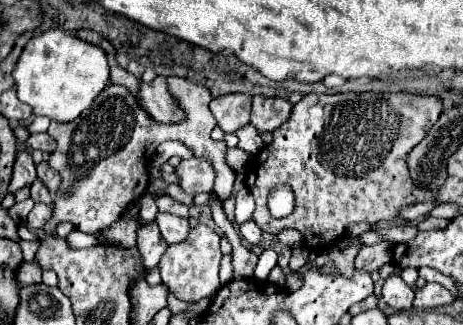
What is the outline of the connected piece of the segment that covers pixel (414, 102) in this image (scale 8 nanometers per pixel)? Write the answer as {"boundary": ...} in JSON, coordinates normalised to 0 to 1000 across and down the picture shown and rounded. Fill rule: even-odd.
{"boundary":[[[663,286],[629,342],[629,360],[590,403],[590,440],[546,483],[546,514],[533,532],[533,575],[551,606],[546,680],[577,717],[594,723],[616,698],[650,711],[672,766],[702,766],[724,735],[741,729],[758,686],[853,680],[875,637],[935,612],[935,594],[909,588],[879,520],[875,483],[918,428],[957,342],[952,305],[935,292],[892,286],[728,286],[680,292]],[[594,569],[620,569],[637,594],[637,643],[629,662],[594,674],[581,655],[577,606]]]}

